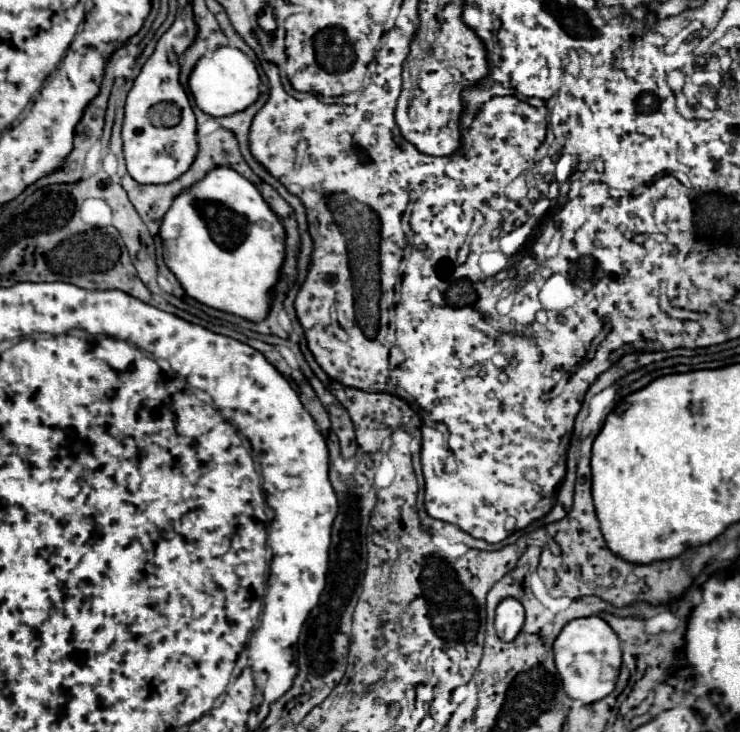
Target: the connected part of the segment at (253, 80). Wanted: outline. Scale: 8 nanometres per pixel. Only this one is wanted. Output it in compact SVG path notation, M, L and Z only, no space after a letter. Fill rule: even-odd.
M229 45L217 47L217 51L203 55L189 75L189 89L197 107L213 117L225 117L247 109L251 103L257 101L259 85L261 79L255 69L255 63L243 51Z

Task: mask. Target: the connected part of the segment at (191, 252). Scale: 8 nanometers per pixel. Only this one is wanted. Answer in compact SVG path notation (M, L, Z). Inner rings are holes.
M215 167L213 171L207 171L207 175L193 187L181 191L163 215L159 237L163 241L165 265L179 279L189 297L213 309L239 315L247 321L257 323L267 317L271 303L269 291L279 279L279 269L285 257L285 229L263 201L257 187L237 171L231 167Z

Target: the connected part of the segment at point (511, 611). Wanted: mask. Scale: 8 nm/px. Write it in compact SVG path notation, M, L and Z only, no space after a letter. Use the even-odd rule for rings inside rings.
M503 599L495 615L495 631L503 641L513 641L525 623L523 605L517 599Z

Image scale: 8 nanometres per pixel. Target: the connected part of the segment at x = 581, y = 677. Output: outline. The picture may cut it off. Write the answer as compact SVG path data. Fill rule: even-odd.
M583 617L569 621L555 639L553 651L565 693L571 699L589 705L607 697L613 691L621 669L621 645L615 631L601 617Z

